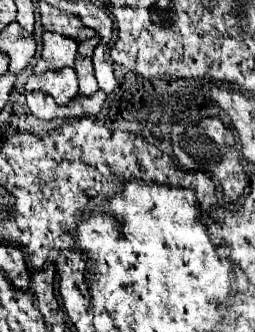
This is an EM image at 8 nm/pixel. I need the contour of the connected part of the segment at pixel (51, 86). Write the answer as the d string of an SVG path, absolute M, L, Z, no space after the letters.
M74 68L46 70L42 74L32 74L24 86L26 90L42 90L50 94L58 104L68 104L78 94L78 80Z

